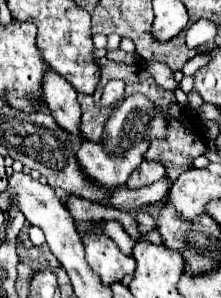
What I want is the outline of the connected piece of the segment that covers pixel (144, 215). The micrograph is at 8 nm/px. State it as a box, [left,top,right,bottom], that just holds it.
[137,210,155,236]

